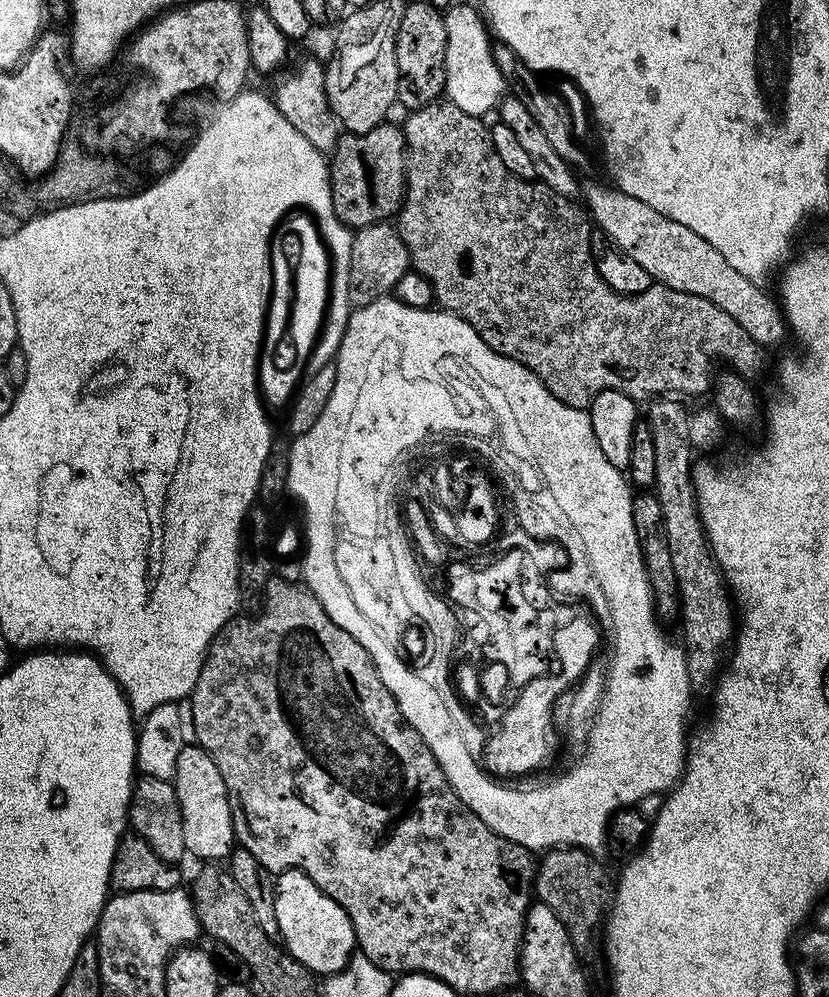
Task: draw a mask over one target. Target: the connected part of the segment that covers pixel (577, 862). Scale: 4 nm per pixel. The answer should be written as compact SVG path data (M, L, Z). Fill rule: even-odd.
M561 846L549 849L534 876L534 894L543 904L550 906L564 927L577 949L584 947L592 940L592 931L601 927L602 917L607 913L606 906L611 903L612 890L605 884L601 866L593 860L585 849ZM606 910L606 911L605 911ZM600 915L601 920L600 920Z

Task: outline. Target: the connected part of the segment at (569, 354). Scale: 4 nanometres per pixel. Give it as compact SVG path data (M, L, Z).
M441 98L433 102L432 104L427 104L421 108L411 109L407 113L408 116L402 123L402 131L404 133L404 143L406 145L406 167L404 169L404 203L400 205L400 211L398 213L398 227L400 230L400 237L402 242L406 244L406 250L408 251L408 258L411 267L418 274L422 274L430 282L430 286L434 286L434 294L436 295L436 304L439 305L441 309L445 312L452 312L460 320L465 320L470 326L474 326L474 330L482 338L482 342L486 342L486 346L490 350L494 350L498 354L502 354L506 358L510 358L514 362L518 362L522 366L526 366L529 370L534 373L535 376L539 378L546 386L546 390L550 390L550 394L554 394L554 398L561 400L563 404L568 408L582 408L587 409L592 403L592 399L600 393L602 390L618 390L622 394L632 397L633 400L640 402L643 401L643 396L648 396L647 398L660 398L665 394L679 394L681 397L684 396L700 396L709 391L714 383L714 371L712 372L712 367L715 366L716 360L725 360L730 366L731 371L735 372L738 376L743 376L745 378L753 378L764 368L764 360L760 357L760 352L762 352L761 345L758 345L752 341L750 334L746 334L746 330L742 330L742 326L738 326L738 322L734 322L734 318L730 318L730 314L726 314L726 310L718 310L718 306L714 306L714 302L706 302L706 298L698 298L698 294L686 294L682 290L670 290L664 284L653 283L651 288L642 290L638 294L631 296L630 294L622 294L618 290L614 290L610 286L606 286L606 282L602 282L602 274L598 274L596 269L596 263L592 257L592 237L594 235L593 225L590 223L589 217L586 215L585 209L581 207L575 199L558 194L550 186L541 184L539 179L534 180L523 180L518 178L514 174L510 174L510 170L506 170L505 164L502 162L502 158L498 158L498 153L494 151L494 142L492 141L492 133L490 131L489 125L485 123L481 117L471 116L466 114L466 110L458 110L458 106L454 106L451 100L447 98Z

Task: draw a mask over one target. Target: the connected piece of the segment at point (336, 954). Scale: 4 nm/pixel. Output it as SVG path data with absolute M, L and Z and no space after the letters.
M287 868L285 872L279 873L274 880L274 910L276 911L276 921L280 927L279 935L284 936L283 947L289 956L302 966L306 966L309 972L319 974L327 978L334 972L341 972L348 964L348 957L353 955L357 947L356 935L352 929L352 923L348 917L347 910L334 898L327 896L309 876L300 871L299 868Z

